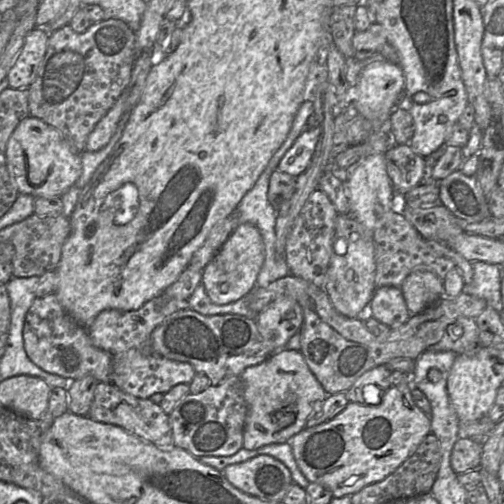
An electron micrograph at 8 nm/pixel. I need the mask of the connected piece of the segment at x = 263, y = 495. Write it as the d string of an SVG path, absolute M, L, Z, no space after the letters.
M269 455L229 465L222 472L240 491L268 502L282 502L293 483L289 469Z

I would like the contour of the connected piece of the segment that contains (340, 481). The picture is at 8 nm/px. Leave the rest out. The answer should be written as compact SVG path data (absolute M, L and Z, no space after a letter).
M411 375L410 380L390 387L379 404L349 402L331 420L295 434L290 439L292 453L305 478L341 498L393 473L431 433L430 418L414 403L412 387Z

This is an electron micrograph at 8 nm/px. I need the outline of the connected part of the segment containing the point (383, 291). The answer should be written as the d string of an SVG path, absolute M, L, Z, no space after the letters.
M395 286L375 288L366 311L389 327L402 325L411 316L401 290Z

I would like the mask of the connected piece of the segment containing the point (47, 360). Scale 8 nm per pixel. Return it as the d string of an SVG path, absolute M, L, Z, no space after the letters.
M55 293L32 302L25 317L23 342L29 359L48 373L71 380L92 376L98 382L111 383L111 355L92 343L86 328L64 310Z

